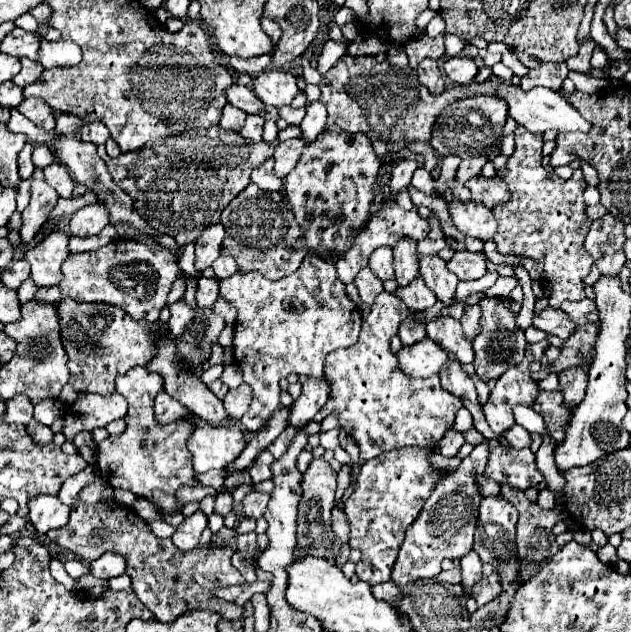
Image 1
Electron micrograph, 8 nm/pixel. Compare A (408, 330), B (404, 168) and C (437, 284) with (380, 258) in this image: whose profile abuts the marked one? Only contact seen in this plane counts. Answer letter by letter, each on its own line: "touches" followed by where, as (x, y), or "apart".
A: apart
B: apart
C: apart

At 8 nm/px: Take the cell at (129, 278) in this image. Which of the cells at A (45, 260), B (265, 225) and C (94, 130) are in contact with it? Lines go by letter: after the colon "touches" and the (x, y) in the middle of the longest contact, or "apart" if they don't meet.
A: touches (61, 269)
B: apart
C: apart

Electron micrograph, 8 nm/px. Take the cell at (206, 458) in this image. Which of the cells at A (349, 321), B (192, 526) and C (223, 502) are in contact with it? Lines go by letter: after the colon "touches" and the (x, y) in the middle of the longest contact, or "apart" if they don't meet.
A: touches (241, 426)
B: apart
C: apart

